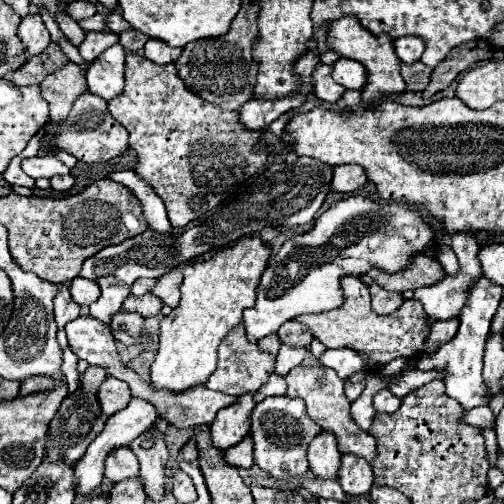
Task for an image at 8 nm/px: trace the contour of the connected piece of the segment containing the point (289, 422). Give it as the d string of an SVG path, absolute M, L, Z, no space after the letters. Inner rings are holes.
M288 396L266 398L252 410L252 440L254 440L254 462L274 478L280 480L302 480L308 472L306 448L312 438L320 432L320 426L312 422L302 400Z

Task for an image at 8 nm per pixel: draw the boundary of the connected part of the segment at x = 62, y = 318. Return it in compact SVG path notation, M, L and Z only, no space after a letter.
M62 284L62 288L54 298L54 316L56 316L58 328L64 328L70 320L76 320L80 316L80 306L72 302L72 296L66 284Z

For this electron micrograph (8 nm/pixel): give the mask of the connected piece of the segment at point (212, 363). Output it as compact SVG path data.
M240 238L240 242L226 246L224 250L218 250L210 260L192 262L184 266L184 282L182 282L182 298L180 304L172 310L170 316L166 316L160 322L160 342L158 342L158 354L152 364L152 384L156 388L170 388L170 390L186 390L194 384L204 384L208 376L216 370L218 362L218 346L224 340L224 336L242 322L244 308L252 306L256 300L256 288L260 274L266 268L266 262L270 258L270 246L262 242L260 238Z

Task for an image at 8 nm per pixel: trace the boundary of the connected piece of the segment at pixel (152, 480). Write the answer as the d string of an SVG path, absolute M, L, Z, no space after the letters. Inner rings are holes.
M150 428L144 432L144 436L136 438L130 444L132 452L140 460L140 476L144 480L144 488L148 498L154 502L160 502L164 498L164 480L166 480L166 460L168 460L168 450L162 438L162 432ZM144 440L152 440L150 448L142 448Z

